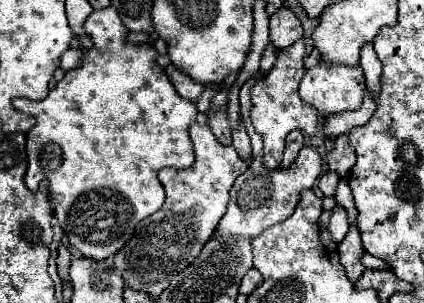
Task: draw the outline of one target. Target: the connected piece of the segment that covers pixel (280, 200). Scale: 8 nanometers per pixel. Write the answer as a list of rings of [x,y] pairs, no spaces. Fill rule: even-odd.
[[[303,147],[297,159],[293,161],[293,165],[287,169],[263,171],[261,167],[257,169],[257,163],[253,163],[251,169],[247,169],[243,175],[235,179],[231,187],[231,201],[229,201],[227,213],[219,221],[215,235],[219,239],[227,239],[231,235],[233,237],[257,237],[267,227],[287,219],[297,207],[301,191],[313,187],[321,169],[323,169],[323,161],[321,161],[317,147]]]

